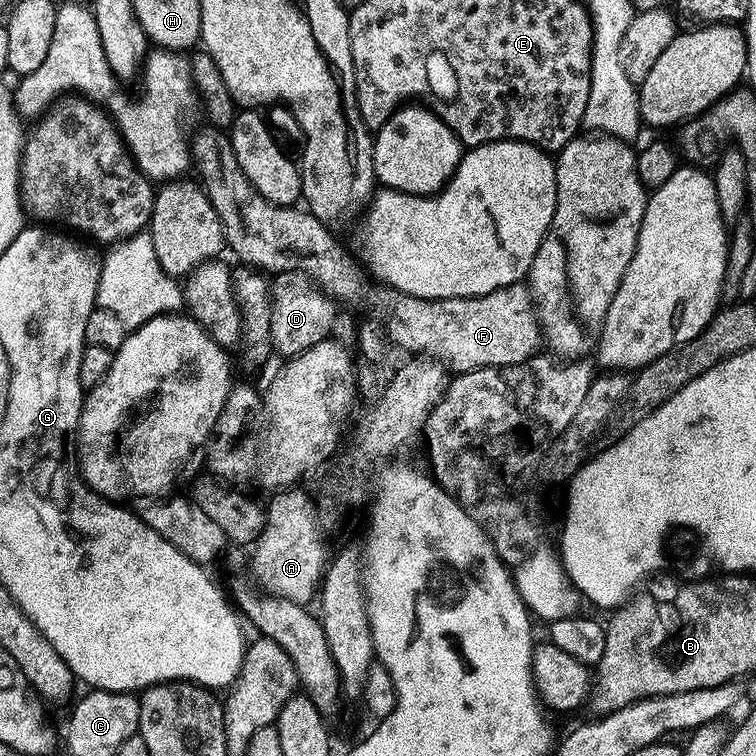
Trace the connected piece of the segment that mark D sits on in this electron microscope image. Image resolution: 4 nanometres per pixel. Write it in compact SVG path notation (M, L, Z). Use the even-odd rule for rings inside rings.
M282 272L277 280L272 284L272 347L284 358L291 358L333 335L338 305L303 272Z

